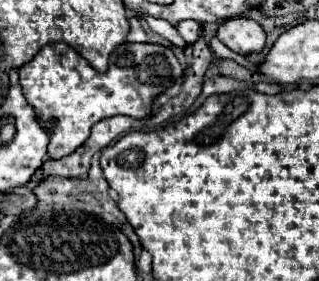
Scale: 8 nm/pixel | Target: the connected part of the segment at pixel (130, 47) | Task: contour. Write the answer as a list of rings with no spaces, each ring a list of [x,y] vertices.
[[[127,42],[113,52],[105,74],[89,66],[71,46],[47,44],[39,54],[19,68],[19,82],[27,102],[35,108],[39,126],[49,134],[49,156],[59,160],[73,154],[91,134],[91,126],[115,114],[145,118],[153,110],[155,98],[183,76],[183,66],[169,46]]]

